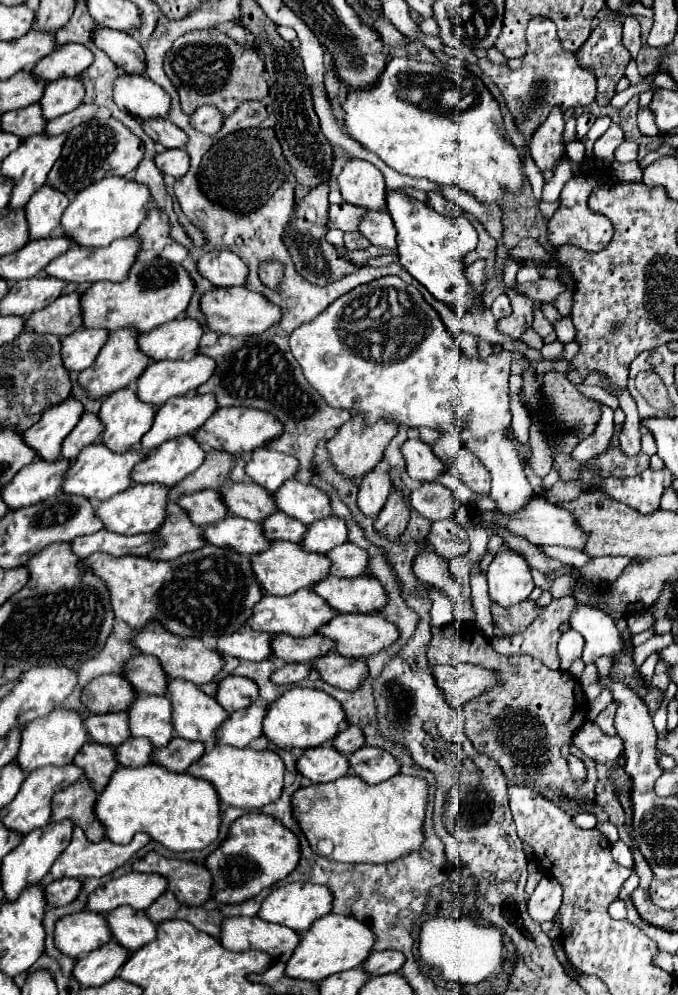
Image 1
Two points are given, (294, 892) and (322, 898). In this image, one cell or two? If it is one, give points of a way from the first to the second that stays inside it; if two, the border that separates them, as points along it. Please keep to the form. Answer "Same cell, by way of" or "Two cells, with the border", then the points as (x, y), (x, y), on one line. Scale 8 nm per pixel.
Same cell, by way of (305, 894), (322, 897)

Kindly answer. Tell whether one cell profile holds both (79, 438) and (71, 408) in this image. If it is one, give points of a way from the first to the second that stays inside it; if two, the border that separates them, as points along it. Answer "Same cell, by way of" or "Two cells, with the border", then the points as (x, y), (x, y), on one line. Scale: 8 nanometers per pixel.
Two cells, with the border (61, 456), (64, 439), (80, 422), (85, 412)

